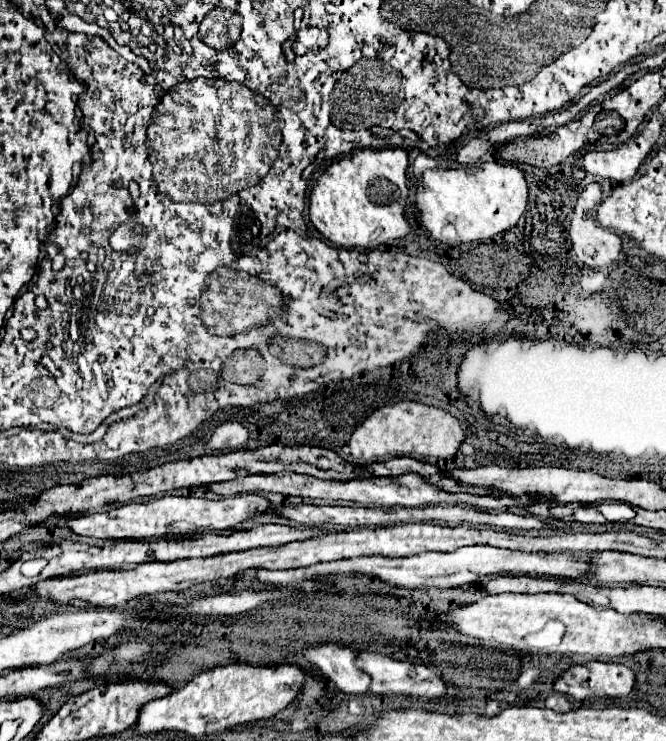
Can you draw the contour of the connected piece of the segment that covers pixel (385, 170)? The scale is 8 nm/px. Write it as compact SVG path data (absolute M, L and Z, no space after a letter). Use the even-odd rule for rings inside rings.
M357 149L335 161L311 191L309 219L315 229L333 245L343 249L371 251L383 243L411 233L405 215L408 152L405 149ZM383 229L383 231L381 231Z

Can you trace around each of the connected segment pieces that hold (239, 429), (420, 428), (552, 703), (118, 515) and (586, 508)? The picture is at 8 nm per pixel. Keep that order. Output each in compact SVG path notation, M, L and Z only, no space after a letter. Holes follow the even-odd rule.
M227 421L215 429L211 439L207 441L207 447L213 451L235 451L247 445L249 431L237 423L237 421Z
M403 401L403 403L387 403L385 407L373 411L351 435L349 447L355 463L369 465L375 461L383 461L387 457L437 457L437 459L451 459L455 457L461 441L465 439L461 423L447 411L417 403L417 401Z
M553 695L553 697L547 697L545 707L553 709L553 711L557 711L557 713L567 713L567 711L571 711L573 705L571 705L563 695Z
M245 493L227 497L227 499L197 499L197 497L161 497L153 499L149 503L131 503L121 505L115 509L109 509L107 513L95 513L95 515L83 515L75 517L67 523L69 529L73 529L79 535L97 537L97 539L161 539L161 537L183 537L183 535L195 535L199 529L231 529L247 519L253 519L261 513L267 513L275 509L267 497L261 493Z
M575 505L575 513L573 513L571 521L579 521L579 523L605 523L605 517L599 513L597 507L599 505ZM575 517L581 517L581 519L575 519Z

